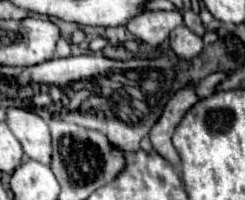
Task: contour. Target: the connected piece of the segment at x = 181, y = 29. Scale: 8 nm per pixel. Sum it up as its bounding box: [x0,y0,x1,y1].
[170,26,204,60]

